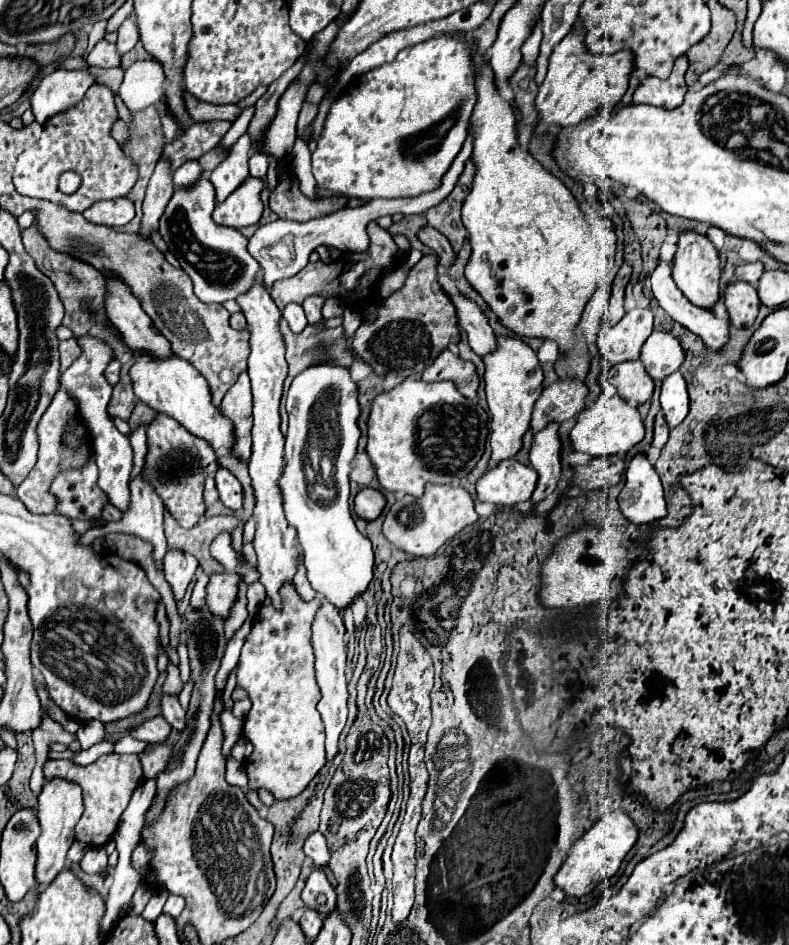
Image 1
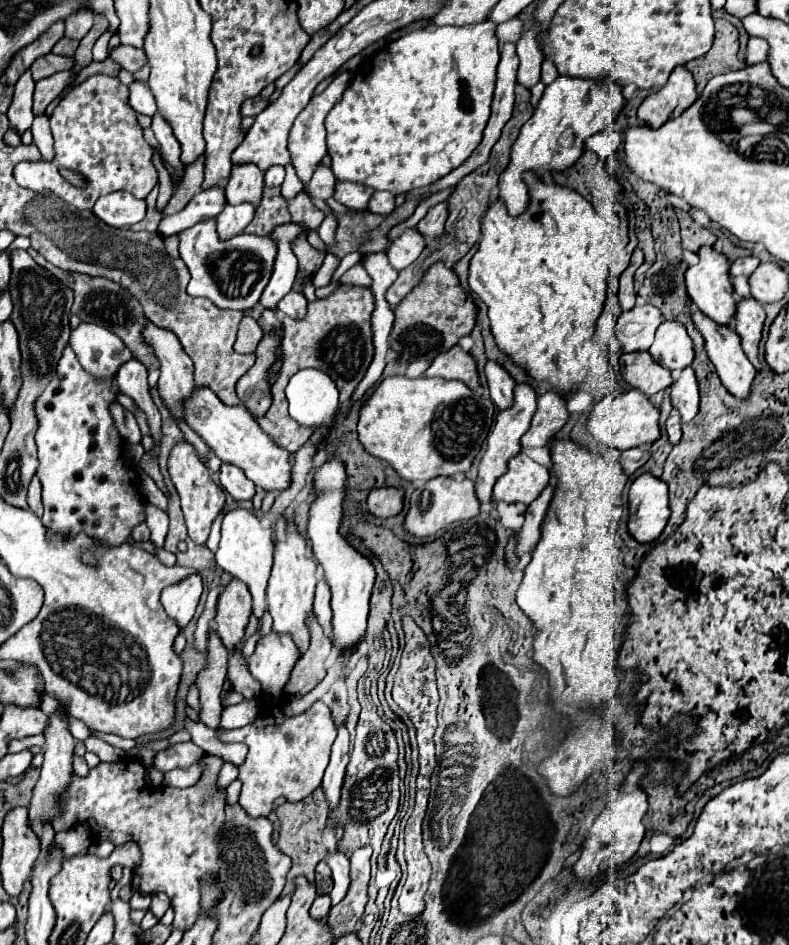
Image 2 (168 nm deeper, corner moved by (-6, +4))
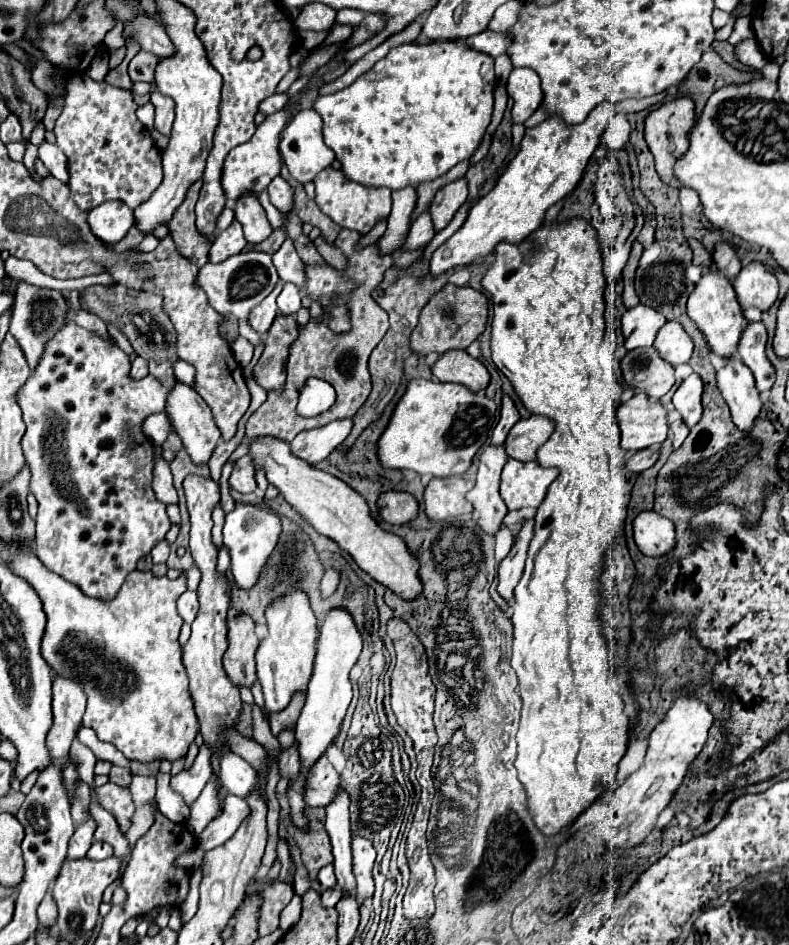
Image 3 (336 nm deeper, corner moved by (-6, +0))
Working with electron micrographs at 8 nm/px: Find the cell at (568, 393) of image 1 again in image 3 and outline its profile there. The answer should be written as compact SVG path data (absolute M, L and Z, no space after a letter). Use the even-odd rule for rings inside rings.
M531 415L517 421L505 441L507 455L517 461L535 461L535 451L547 441L549 433L553 433L553 421L547 417Z

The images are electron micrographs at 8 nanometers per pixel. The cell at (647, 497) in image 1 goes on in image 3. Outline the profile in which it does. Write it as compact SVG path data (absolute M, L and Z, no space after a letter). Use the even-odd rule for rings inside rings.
M643 511L633 521L635 543L647 557L663 557L675 547L675 525L655 511Z

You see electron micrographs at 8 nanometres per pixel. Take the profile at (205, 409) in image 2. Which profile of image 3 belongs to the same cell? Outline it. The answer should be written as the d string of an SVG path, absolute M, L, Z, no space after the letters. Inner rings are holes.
M271 437L251 441L249 453L257 467L265 467L269 483L275 485L281 495L285 495L285 499L307 519L307 523L311 523L321 535L333 539L343 551L347 551L359 565L359 569L363 569L371 579L385 585L405 601L413 601L421 595L423 585L417 573L419 567L415 555L409 551L401 537L381 529L375 523L365 499L357 491L341 483L337 477L319 471L313 465L291 455L289 443L285 441L277 441Z

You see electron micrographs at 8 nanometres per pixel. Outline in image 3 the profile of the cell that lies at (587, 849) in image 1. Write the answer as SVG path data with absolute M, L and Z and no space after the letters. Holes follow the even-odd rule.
M679 695L673 701L665 719L649 735L645 763L609 797L607 819L599 825L597 831L599 839L603 839L605 845L629 849L645 841L645 837L653 831L659 813L669 805L675 791L681 787L691 763L703 751L711 725L713 715L701 699Z

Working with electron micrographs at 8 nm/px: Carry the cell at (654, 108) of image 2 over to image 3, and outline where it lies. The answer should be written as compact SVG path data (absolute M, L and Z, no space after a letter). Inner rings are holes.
M689 97L673 99L673 101L661 105L659 109L651 111L651 115L645 121L645 141L655 157L657 173L665 185L673 183L673 179L675 179L673 165L675 165L677 157L681 157L689 149L689 131L693 129L693 125L695 125L695 105Z

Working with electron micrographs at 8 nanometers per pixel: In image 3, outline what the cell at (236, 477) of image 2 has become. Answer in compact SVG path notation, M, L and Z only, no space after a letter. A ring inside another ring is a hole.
M249 455L241 457L235 463L235 469L229 477L229 483L239 491L239 493L253 493L257 483L255 483L255 465Z

